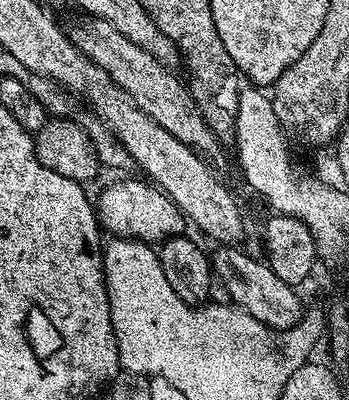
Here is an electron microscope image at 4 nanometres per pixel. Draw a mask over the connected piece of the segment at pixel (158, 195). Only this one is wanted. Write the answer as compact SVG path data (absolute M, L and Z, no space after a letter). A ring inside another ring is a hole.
M137 177L106 186L100 198L95 198L96 219L101 230L112 237L129 237L132 241L145 243L163 243L169 237L181 236L186 226L184 213L159 187Z

